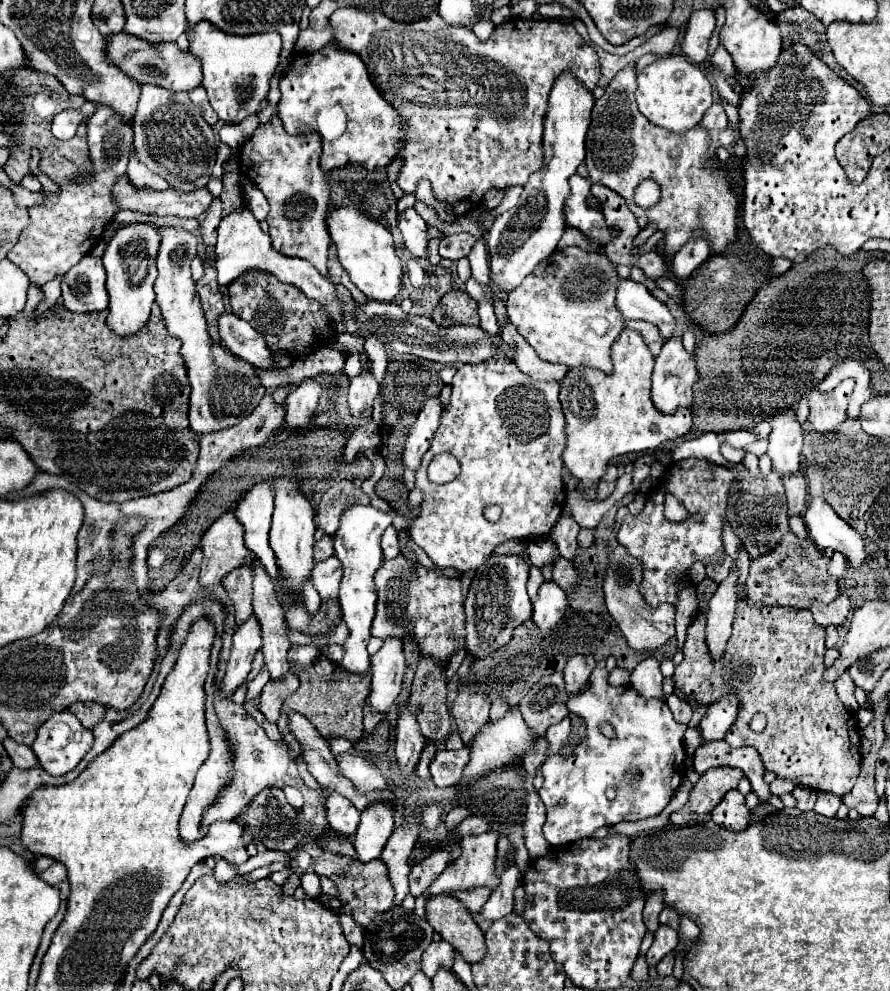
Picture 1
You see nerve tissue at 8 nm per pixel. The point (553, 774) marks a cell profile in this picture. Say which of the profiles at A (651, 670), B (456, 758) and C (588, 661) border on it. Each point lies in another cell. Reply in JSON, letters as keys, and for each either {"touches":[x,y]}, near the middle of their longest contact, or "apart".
{"A":{"touches":[646,696]},"B":"apart","C":{"touches":[587,681]}}

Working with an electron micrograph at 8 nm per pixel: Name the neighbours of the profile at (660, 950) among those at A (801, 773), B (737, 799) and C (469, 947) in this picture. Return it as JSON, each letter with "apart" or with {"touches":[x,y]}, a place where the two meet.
{"A":"apart","B":"apart","C":"apart"}

